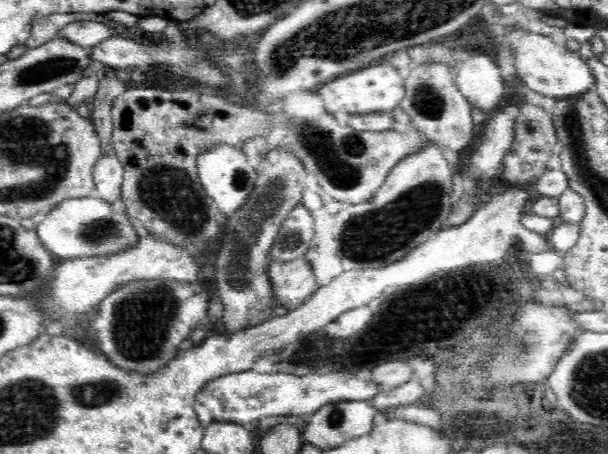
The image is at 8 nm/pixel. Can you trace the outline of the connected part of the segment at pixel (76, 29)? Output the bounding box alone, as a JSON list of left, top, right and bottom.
[59,21,116,48]

